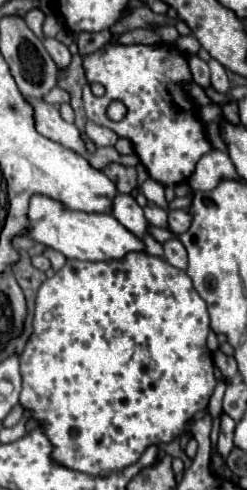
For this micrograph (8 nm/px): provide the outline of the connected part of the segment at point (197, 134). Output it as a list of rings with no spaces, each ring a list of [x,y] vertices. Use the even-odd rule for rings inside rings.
[[[113,35],[103,49],[83,57],[85,77],[89,81],[83,87],[87,117],[97,125],[109,127],[119,137],[129,139],[151,179],[165,187],[181,185],[189,181],[197,161],[211,151],[203,123],[197,119],[197,105],[185,91],[185,85],[193,81],[187,55],[175,43],[121,45],[117,39],[119,35]],[[91,83],[101,83],[105,93],[95,97],[91,93]],[[115,99],[127,107],[127,115],[119,123],[107,119],[105,113],[107,105]]]

